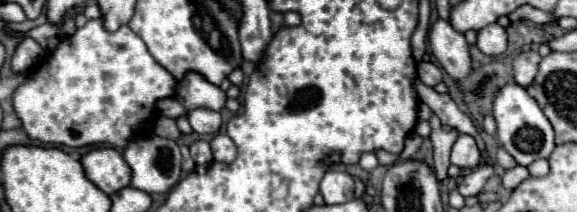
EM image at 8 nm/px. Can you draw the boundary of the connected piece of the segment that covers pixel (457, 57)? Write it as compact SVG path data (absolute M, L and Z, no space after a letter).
M437 20L429 30L429 46L433 56L445 68L445 72L455 78L463 80L471 72L471 58L469 58L469 44L461 32L457 32L447 20Z

